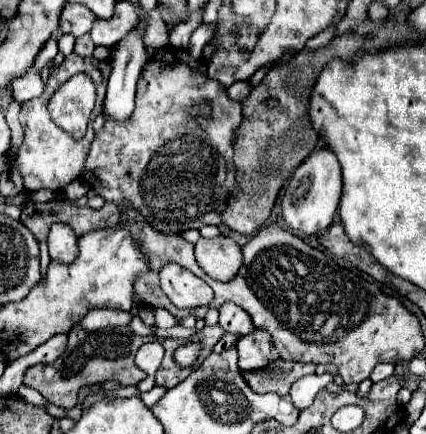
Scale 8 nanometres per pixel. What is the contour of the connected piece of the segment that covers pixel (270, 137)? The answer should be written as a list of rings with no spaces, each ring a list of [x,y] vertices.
[[[350,34],[332,38],[330,46],[320,50],[300,50],[290,62],[270,68],[264,80],[252,88],[246,100],[242,100],[242,124],[234,134],[234,166],[236,186],[222,212],[222,224],[242,234],[254,234],[270,216],[276,196],[282,184],[294,174],[294,170],[314,152],[318,136],[310,130],[308,102],[316,76],[324,64],[332,58],[352,60],[358,54]]]

